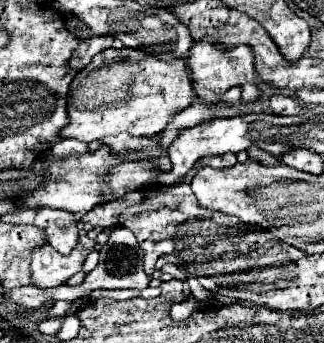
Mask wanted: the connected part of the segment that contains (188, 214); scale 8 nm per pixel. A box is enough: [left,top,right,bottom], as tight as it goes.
[80,153,304,276]

